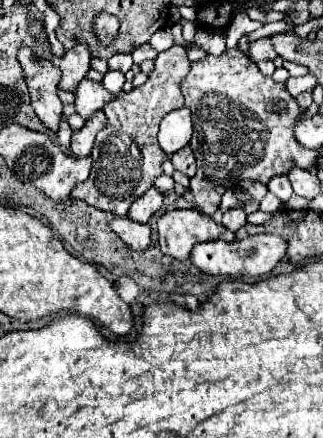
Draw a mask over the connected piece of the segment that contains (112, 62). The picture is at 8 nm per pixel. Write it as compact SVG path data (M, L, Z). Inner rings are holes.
M125 53L113 55L109 59L109 69L117 69L121 73L127 73L131 69L131 65L133 65L133 59L131 59L131 55L125 55Z

